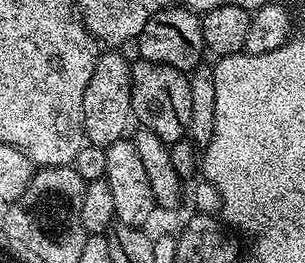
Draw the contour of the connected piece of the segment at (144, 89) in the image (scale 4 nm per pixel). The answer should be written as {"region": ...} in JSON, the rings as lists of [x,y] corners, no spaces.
{"region":[[[138,60],[136,64],[131,69],[131,107],[136,124],[155,131],[163,142],[182,140],[194,124],[193,89],[185,78],[188,76],[182,70],[159,63]]]}

